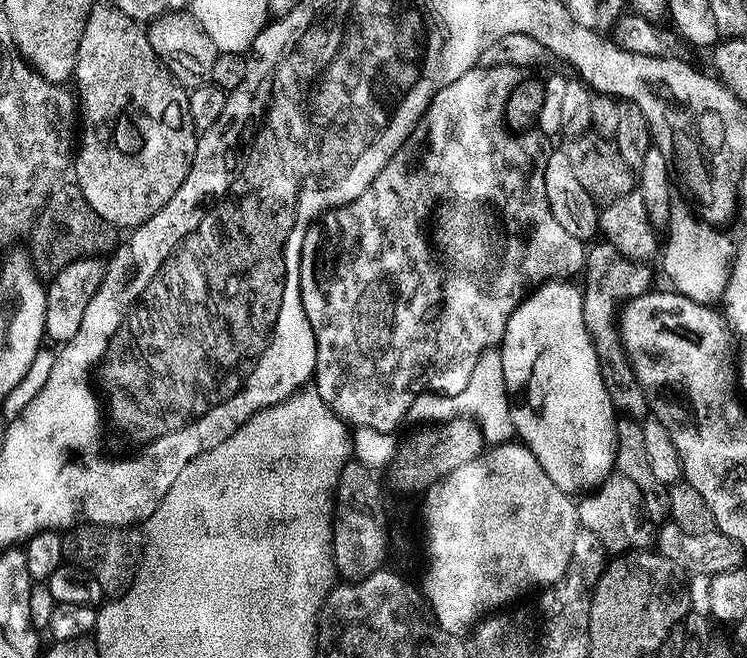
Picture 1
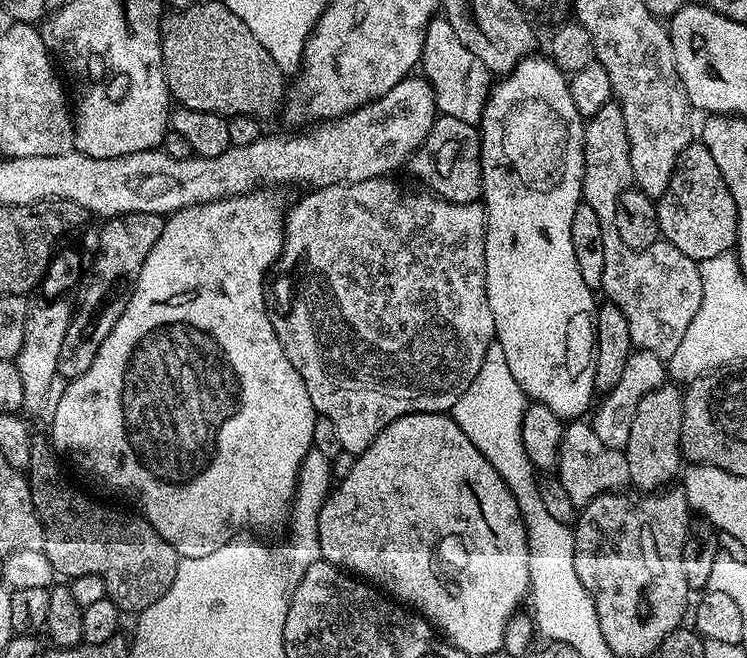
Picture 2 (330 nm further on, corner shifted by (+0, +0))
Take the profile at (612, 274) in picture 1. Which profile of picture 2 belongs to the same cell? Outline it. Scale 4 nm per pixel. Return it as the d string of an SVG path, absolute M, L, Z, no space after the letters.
M614 102L607 104L592 116L584 126L584 195L583 203L590 206L590 210L594 210L594 214L598 214L598 222L602 224L602 238L604 239L604 249L606 250L606 266L602 270L602 282L600 288L605 292L607 303L618 306L618 310L622 310L623 316L626 317L626 322L630 325L630 338L633 345L641 352L649 352L654 354L660 360L665 362L671 361L674 350L678 350L678 346L682 343L682 337L689 329L690 322L694 319L694 314L697 314L698 308L702 305L702 274L700 273L700 265L697 261L691 260L686 254L682 254L682 250L678 250L678 246L669 244L667 239L661 238L655 240L648 248L643 248L641 252L635 252L630 246L626 246L626 242L622 242L622 238L618 238L618 226L614 226L611 220L616 217L616 207L618 206L618 198L627 190L633 183L632 167L630 166L630 138L626 138L626 121L622 118L622 110Z

